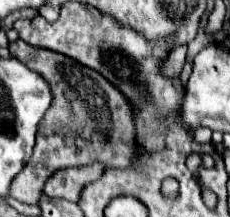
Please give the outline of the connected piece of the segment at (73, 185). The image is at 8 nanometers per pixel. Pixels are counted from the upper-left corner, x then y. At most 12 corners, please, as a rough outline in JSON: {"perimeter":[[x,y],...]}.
{"perimeter":[[101,163],[57,171],[45,183],[53,199],[79,201],[97,181]]}

